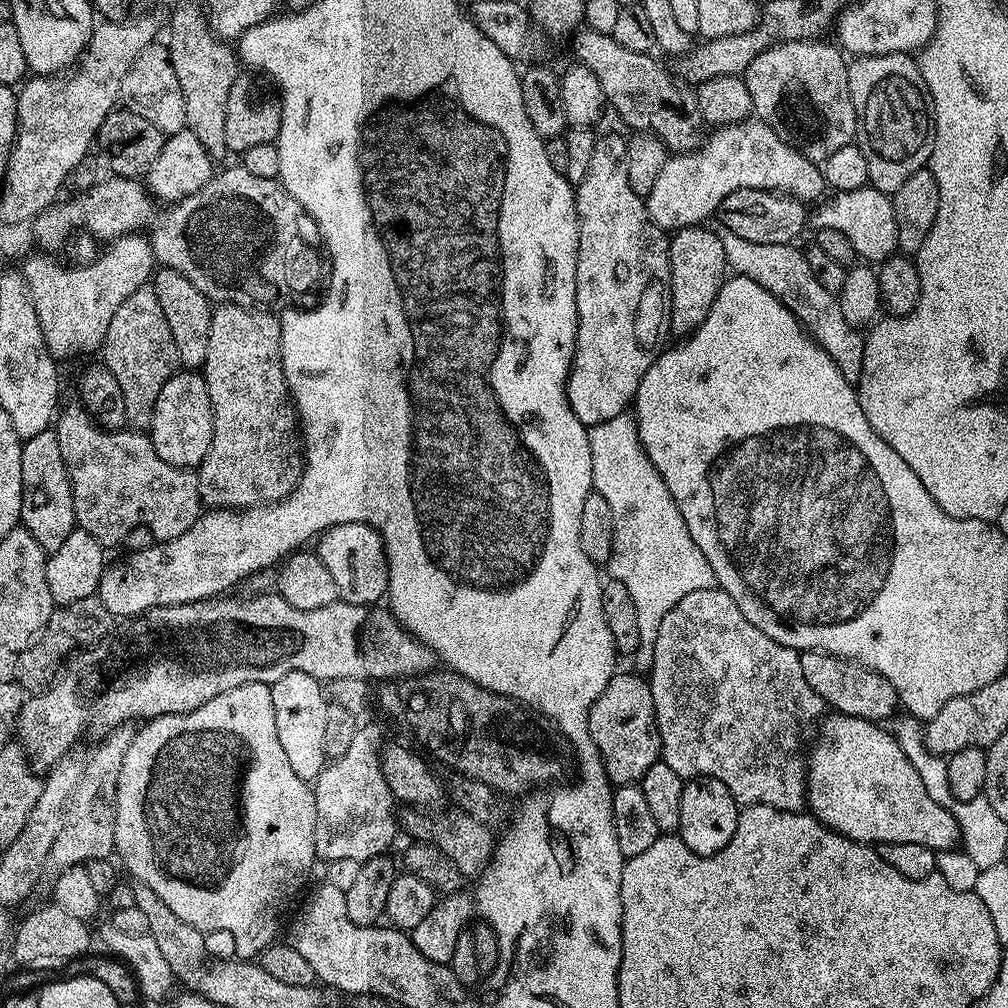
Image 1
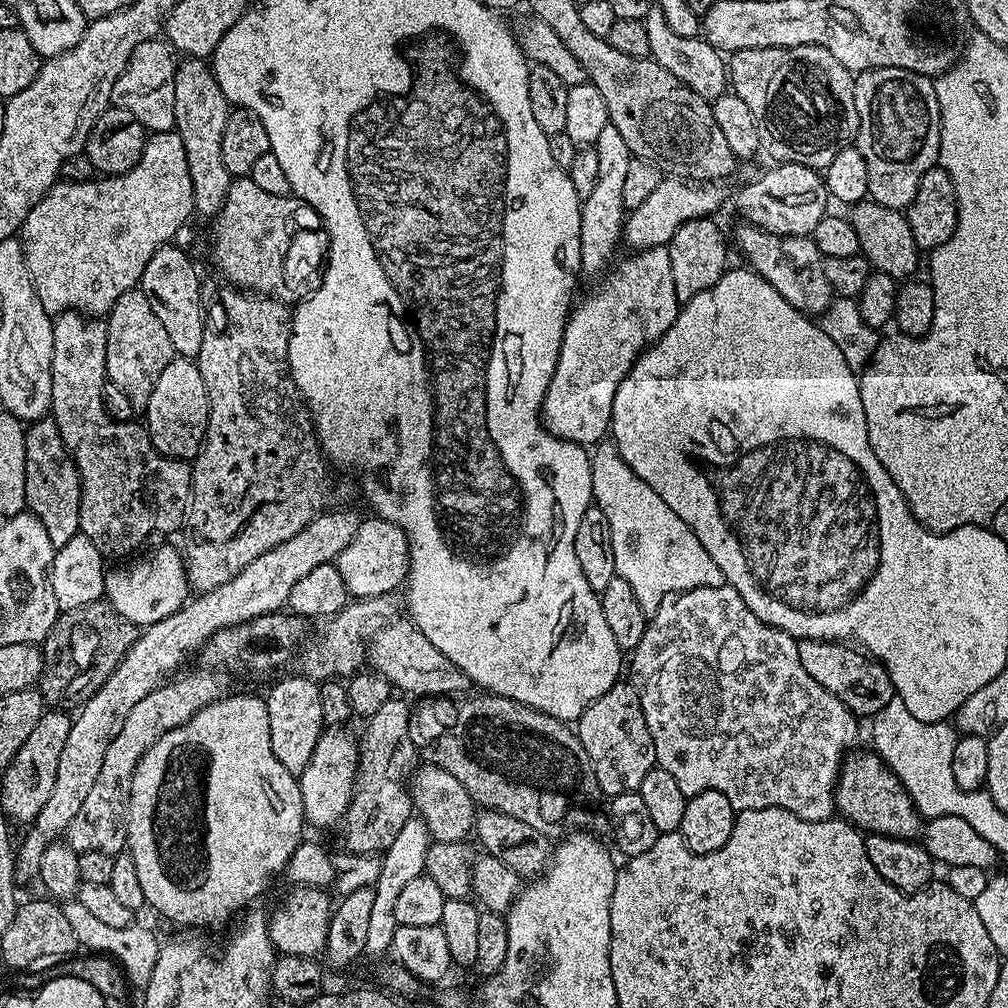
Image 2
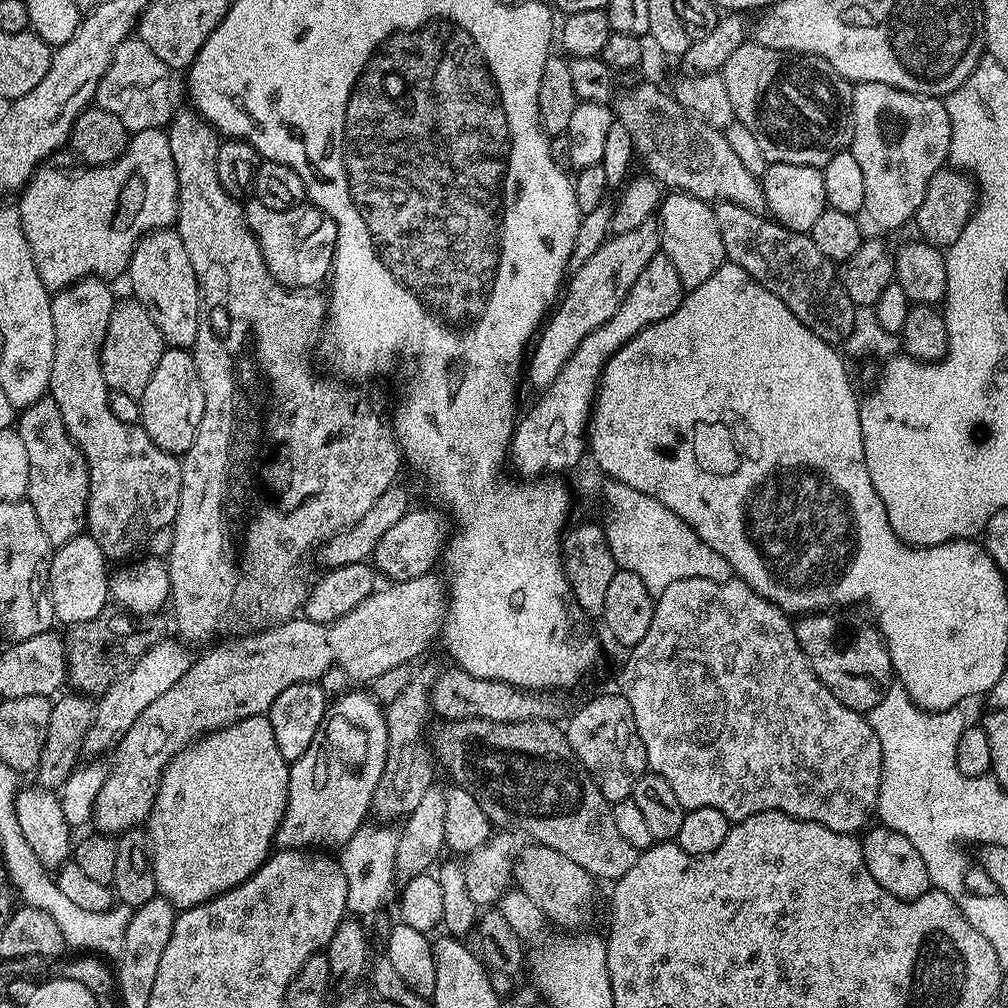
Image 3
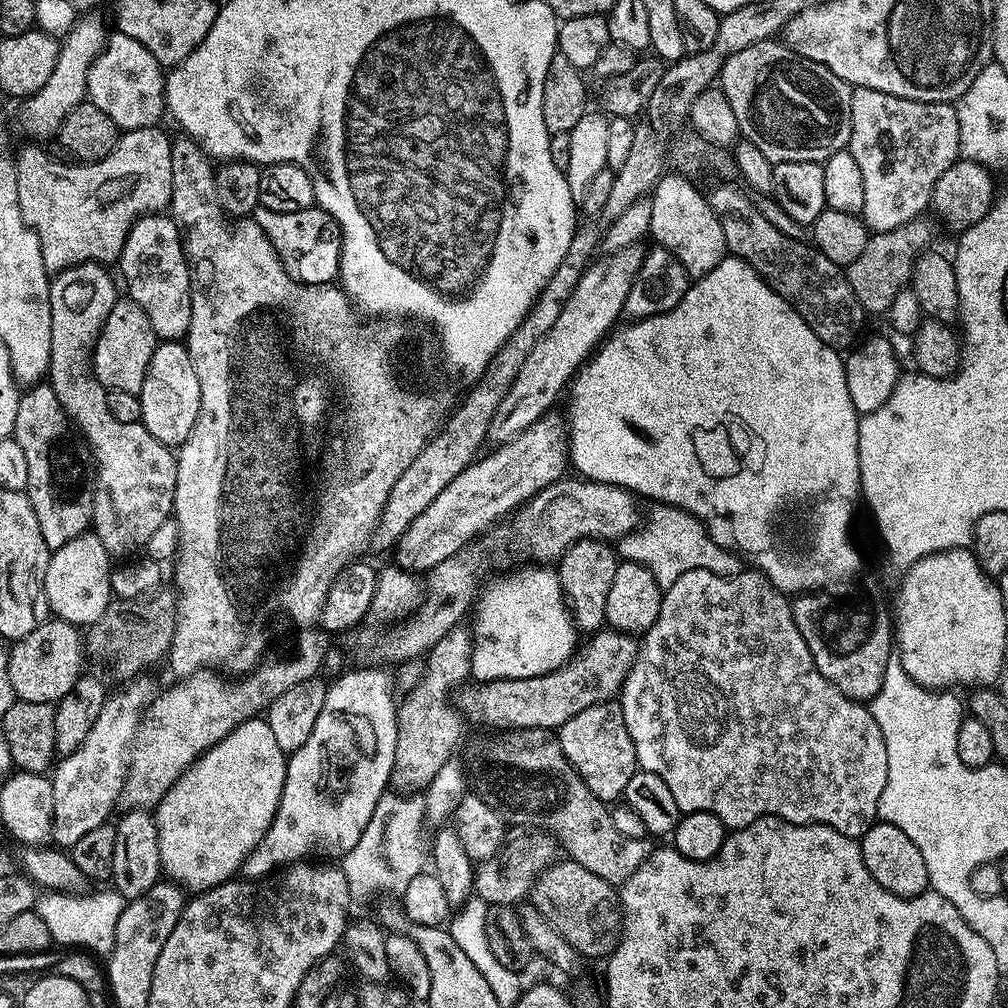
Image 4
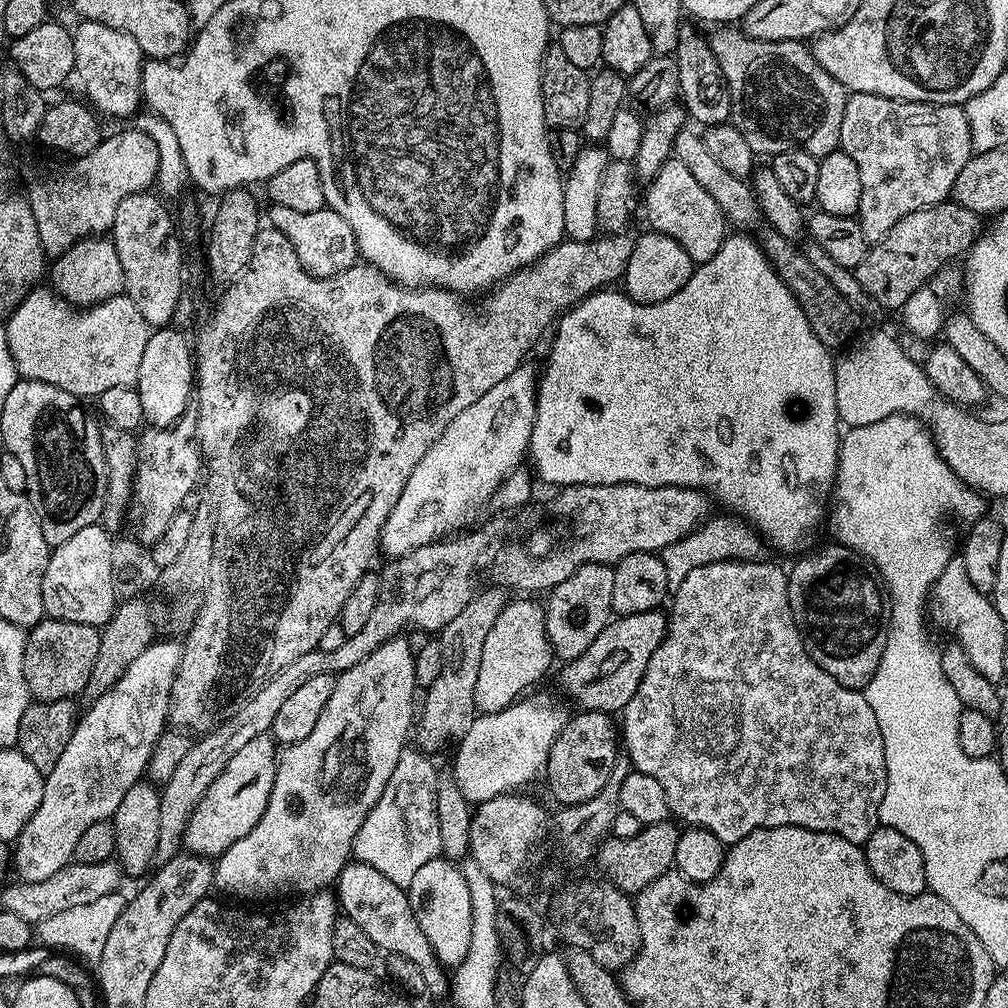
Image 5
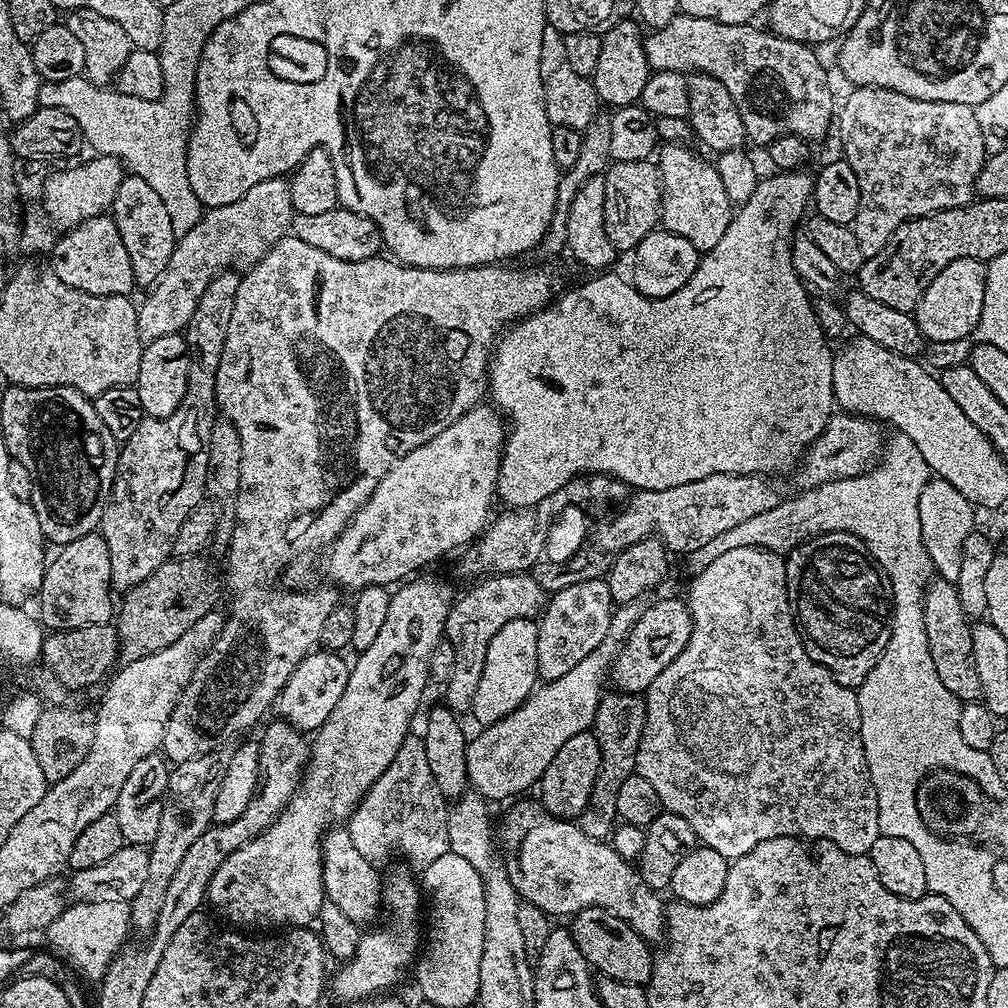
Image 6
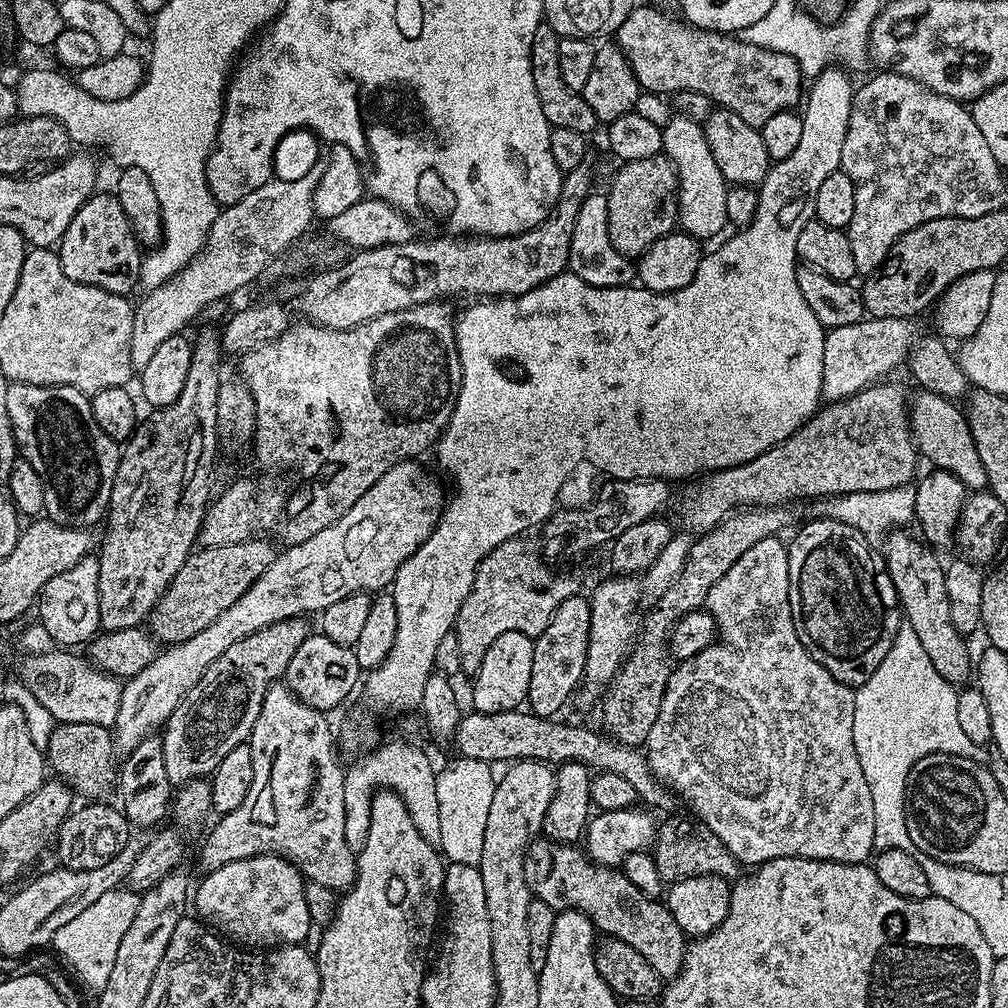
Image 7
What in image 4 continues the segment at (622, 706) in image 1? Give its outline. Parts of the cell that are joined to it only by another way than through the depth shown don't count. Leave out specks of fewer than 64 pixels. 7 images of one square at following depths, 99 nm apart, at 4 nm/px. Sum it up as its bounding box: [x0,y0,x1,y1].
[558,703,638,802]

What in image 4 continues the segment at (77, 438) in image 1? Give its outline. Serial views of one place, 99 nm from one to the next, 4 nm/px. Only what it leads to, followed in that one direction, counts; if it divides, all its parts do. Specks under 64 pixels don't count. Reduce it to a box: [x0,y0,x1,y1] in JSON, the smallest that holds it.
[47,260,176,558]

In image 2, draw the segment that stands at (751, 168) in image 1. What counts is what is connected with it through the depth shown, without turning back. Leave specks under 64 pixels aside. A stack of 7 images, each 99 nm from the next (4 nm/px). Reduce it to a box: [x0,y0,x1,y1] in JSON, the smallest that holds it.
[622,178,725,250]

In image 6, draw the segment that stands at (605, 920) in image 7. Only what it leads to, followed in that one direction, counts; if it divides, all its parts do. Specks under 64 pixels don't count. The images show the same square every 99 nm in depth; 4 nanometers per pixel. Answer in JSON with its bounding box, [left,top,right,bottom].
[506,802,666,942]

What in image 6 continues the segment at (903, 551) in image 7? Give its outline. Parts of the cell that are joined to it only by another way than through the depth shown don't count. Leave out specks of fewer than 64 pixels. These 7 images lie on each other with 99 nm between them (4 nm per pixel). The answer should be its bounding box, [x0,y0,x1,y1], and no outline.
[924,578,982,702]

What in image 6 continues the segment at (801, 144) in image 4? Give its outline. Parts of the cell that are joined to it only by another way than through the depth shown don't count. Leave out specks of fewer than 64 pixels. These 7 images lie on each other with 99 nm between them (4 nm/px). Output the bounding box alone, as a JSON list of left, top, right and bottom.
[644,12,834,146]

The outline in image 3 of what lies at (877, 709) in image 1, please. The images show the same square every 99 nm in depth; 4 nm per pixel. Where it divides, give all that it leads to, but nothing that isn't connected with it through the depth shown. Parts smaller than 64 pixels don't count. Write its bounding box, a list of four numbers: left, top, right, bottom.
[794,610,894,714]

